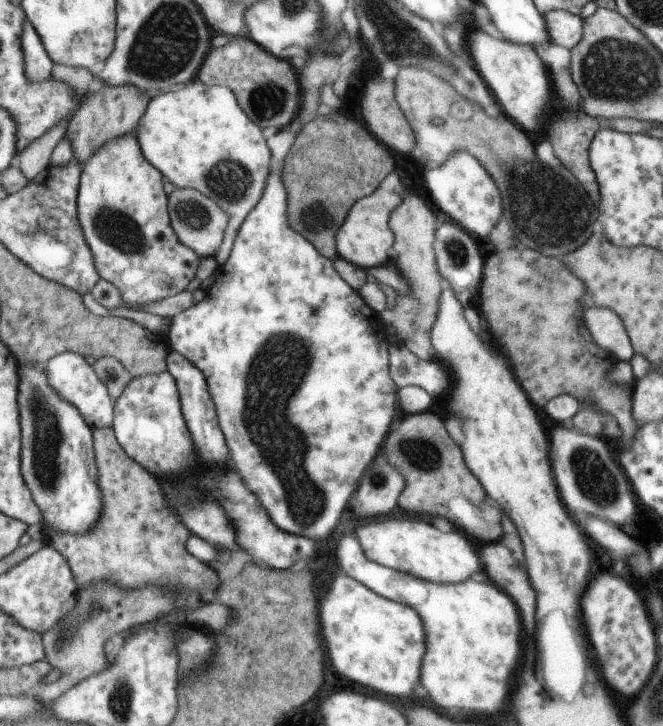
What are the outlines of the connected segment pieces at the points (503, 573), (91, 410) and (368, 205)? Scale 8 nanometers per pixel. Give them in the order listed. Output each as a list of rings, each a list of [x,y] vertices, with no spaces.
[[[483,544],[481,556],[485,556],[485,572],[487,576],[503,590],[521,604],[521,616],[525,616],[525,636],[523,640],[531,640],[533,636],[533,606],[535,606],[535,594],[529,586],[529,580],[525,576],[525,570],[517,568],[511,552],[505,546],[499,544]]]
[[[67,351],[53,357],[45,364],[50,385],[56,388],[66,401],[72,402],[81,411],[84,419],[89,423],[89,426],[92,426],[93,430],[111,427],[114,424],[116,414],[116,398],[111,395],[108,385],[101,380],[94,366],[89,364],[85,357],[73,351]]]
[[[377,188],[371,195],[358,201],[348,212],[348,218],[336,234],[337,254],[343,260],[362,269],[387,264],[395,237],[388,227],[390,212],[400,203],[400,192]]]

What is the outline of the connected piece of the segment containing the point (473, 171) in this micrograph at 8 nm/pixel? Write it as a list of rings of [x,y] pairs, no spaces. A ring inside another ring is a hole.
[[[467,151],[449,155],[437,168],[427,168],[425,188],[439,210],[443,210],[453,222],[463,226],[470,236],[472,234],[477,239],[487,238],[502,216],[500,191],[495,181],[480,161]]]

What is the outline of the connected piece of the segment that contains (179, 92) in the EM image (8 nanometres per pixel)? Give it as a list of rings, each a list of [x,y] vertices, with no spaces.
[[[195,78],[193,81],[178,85],[169,93],[151,99],[137,134],[145,156],[152,161],[155,168],[164,173],[164,176],[173,181],[178,188],[201,190],[227,212],[228,224],[224,228],[223,238],[213,256],[216,263],[222,265],[229,256],[242,220],[259,202],[265,183],[268,182],[271,154],[269,148],[265,146],[261,130],[245,116],[229,88],[221,85],[209,86],[199,78]]]

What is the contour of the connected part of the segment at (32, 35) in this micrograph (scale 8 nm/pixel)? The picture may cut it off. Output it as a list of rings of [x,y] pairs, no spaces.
[[[29,20],[24,26],[24,53],[28,78],[33,83],[45,82],[52,78],[54,62],[49,58],[39,33]]]

